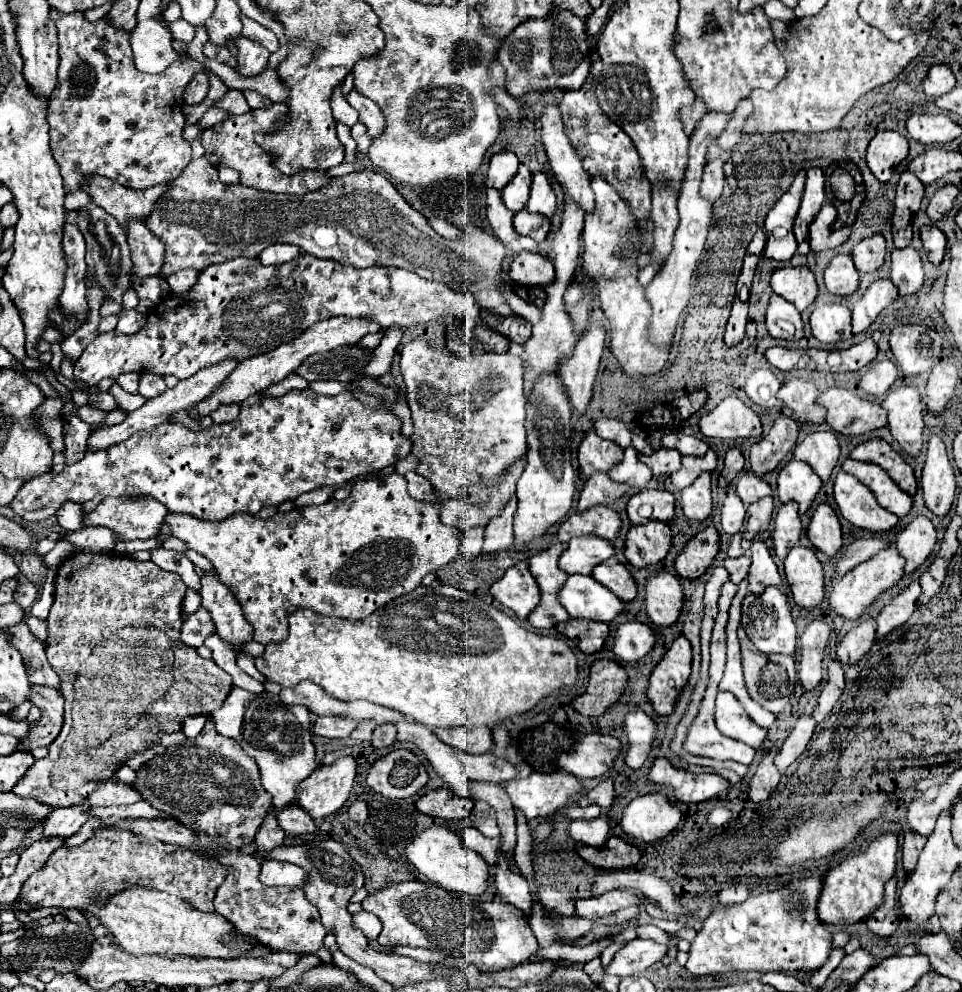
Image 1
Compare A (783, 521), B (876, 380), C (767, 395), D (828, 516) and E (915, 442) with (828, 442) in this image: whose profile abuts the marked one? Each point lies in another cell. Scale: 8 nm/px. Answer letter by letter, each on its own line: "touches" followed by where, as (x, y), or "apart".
A: apart
B: apart
C: apart
D: apart
E: apart

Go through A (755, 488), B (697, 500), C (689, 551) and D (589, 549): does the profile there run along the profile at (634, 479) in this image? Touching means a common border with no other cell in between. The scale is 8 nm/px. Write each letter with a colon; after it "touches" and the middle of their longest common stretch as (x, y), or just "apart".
A: apart
B: apart
C: apart
D: apart

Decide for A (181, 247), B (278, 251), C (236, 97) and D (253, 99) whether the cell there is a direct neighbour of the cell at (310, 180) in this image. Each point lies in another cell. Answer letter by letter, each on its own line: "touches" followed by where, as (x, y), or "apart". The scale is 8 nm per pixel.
A: touches (284, 193)
B: apart
C: touches (242, 113)
D: touches (261, 108)

